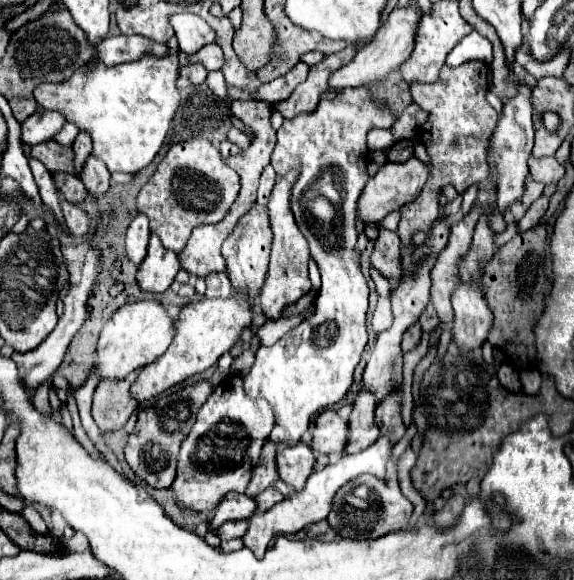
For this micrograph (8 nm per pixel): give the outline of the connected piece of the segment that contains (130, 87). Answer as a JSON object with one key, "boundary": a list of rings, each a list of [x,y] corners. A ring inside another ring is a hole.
{"boundary":[[[172,37],[168,41],[170,55],[164,59],[144,57],[140,61],[116,65],[116,67],[104,67],[102,63],[96,63],[94,67],[80,67],[76,75],[70,75],[64,79],[64,83],[40,83],[34,91],[34,99],[40,107],[48,111],[58,111],[64,115],[68,123],[74,123],[80,131],[88,133],[92,143],[92,155],[96,159],[102,159],[108,171],[120,171],[120,173],[138,173],[144,169],[158,153],[166,139],[166,131],[170,129],[174,111],[180,105],[180,95],[176,89],[178,79],[178,59],[176,59],[176,47],[178,41]]]}

